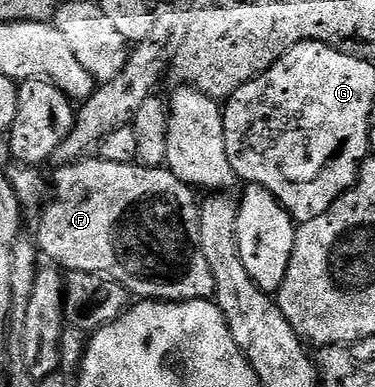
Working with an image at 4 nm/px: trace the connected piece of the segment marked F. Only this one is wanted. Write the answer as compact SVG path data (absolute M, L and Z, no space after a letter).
M101 157L83 159L81 163L63 163L57 168L54 175L54 192L50 195L50 204L42 211L38 219L38 235L36 234L36 246L43 256L46 255L51 264L65 269L67 272L87 271L88 273L100 273L112 277L125 285L131 296L141 297L146 301L161 301L164 303L187 303L197 299L214 299L216 281L212 275L212 269L208 267L208 257L204 257L200 237L198 236L199 200L194 200L195 192L186 184L176 178L165 166L143 167L137 162L117 163Z

